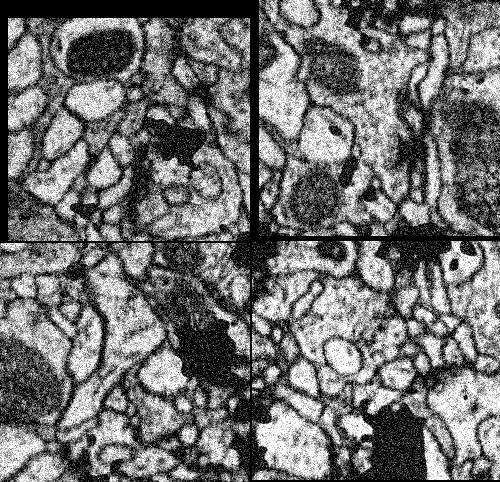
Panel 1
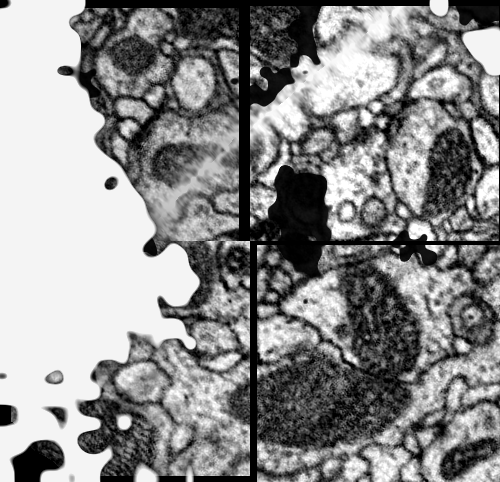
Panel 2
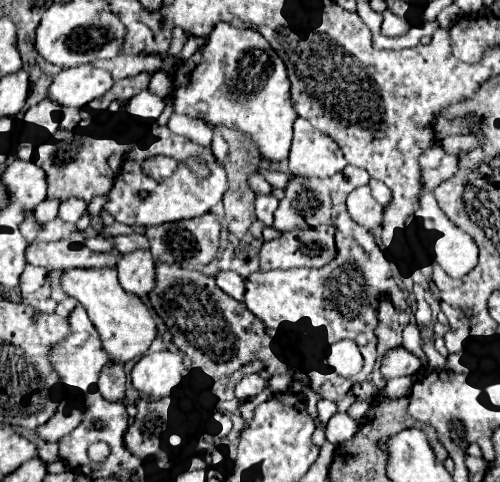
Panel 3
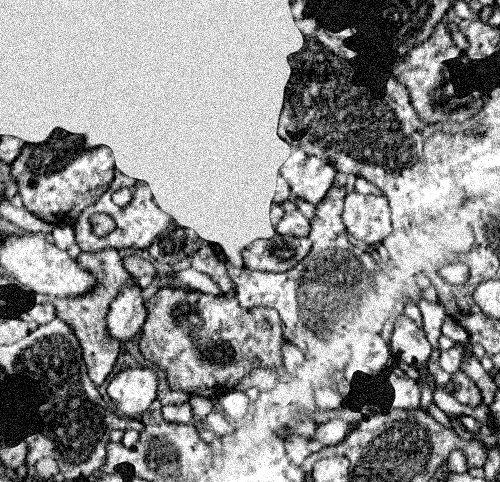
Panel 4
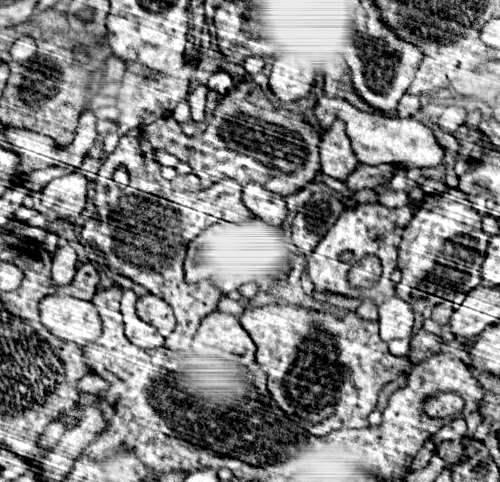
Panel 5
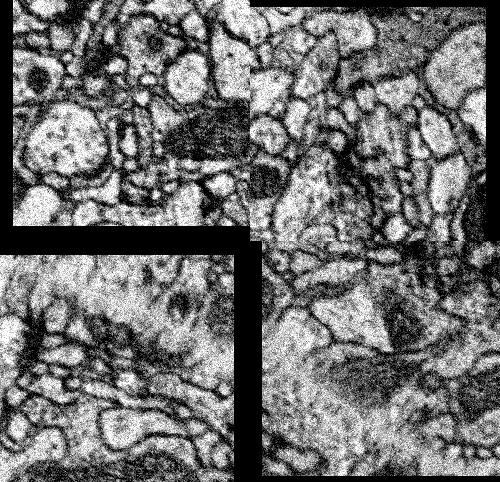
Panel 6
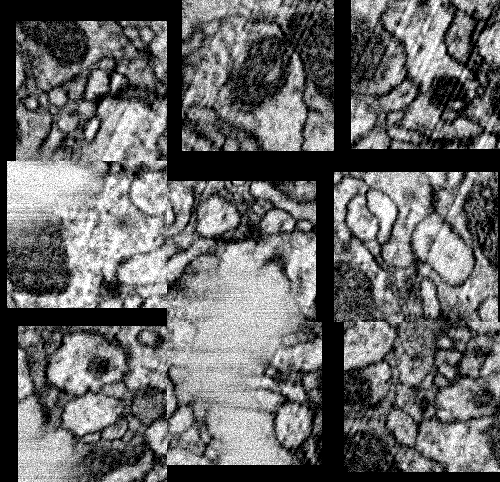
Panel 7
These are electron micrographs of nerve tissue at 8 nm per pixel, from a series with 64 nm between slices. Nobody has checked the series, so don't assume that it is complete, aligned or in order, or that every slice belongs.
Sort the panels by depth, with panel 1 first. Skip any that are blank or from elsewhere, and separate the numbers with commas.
1, 6, 3, 7, 5, 2, 4

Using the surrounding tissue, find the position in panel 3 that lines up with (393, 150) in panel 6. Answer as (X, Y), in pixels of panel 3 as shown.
(84, 148)

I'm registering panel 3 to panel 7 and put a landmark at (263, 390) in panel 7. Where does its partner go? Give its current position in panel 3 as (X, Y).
(108, 247)

